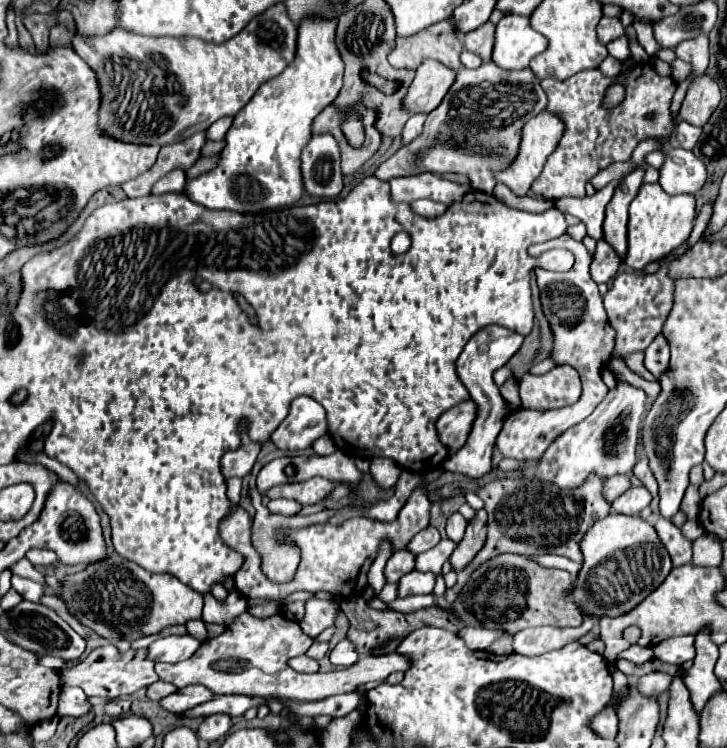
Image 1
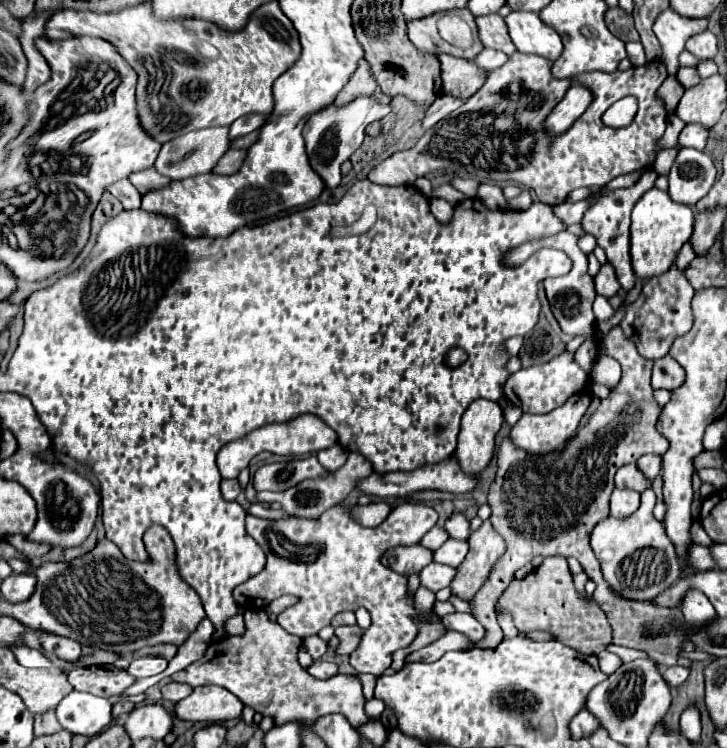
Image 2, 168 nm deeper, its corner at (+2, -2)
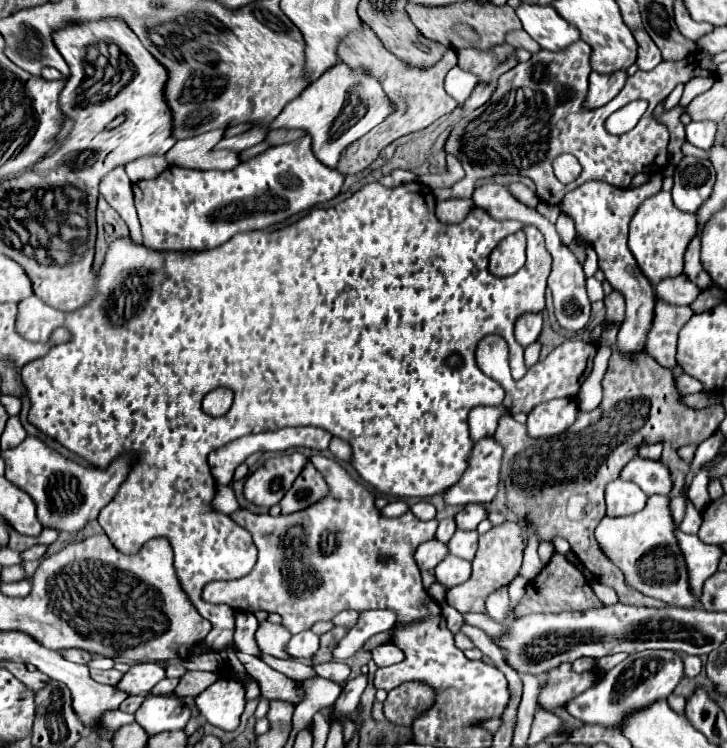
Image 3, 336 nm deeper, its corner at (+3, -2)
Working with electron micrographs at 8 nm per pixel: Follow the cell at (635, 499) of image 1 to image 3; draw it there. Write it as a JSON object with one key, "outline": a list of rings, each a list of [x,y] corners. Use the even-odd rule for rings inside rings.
{"outline":[[[614,480],[606,486],[606,508],[608,516],[628,516],[640,512],[646,506],[648,496],[632,482]]]}

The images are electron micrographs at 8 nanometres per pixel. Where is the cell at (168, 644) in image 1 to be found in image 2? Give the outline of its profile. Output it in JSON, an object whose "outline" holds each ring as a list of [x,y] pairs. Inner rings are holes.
{"outline":[[[143,656],[143,658],[137,658],[129,664],[127,672],[137,676],[137,678],[145,678],[145,676],[153,676],[153,674],[159,674],[167,668],[167,660],[163,656]]]}

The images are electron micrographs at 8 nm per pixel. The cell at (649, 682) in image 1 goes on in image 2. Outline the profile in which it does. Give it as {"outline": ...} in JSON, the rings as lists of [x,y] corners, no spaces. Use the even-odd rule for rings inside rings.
{"outline":[[[673,666],[673,668],[663,668],[661,670],[661,676],[663,680],[669,684],[669,686],[679,686],[687,680],[689,676],[689,668],[683,668],[683,666]]]}

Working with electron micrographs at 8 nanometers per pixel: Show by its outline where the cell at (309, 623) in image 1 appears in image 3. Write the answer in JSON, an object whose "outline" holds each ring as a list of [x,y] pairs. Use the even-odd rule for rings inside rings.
{"outline":[[[312,678],[304,682],[306,698],[296,706],[294,710],[294,730],[300,732],[312,724],[312,716],[324,708],[336,702],[336,698],[342,694],[342,686],[328,682],[324,678]]]}

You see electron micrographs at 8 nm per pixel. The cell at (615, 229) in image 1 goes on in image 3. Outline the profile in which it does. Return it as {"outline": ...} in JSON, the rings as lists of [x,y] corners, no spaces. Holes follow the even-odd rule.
{"outline":[[[660,174],[652,176],[642,186],[628,188],[628,192],[620,192],[620,188],[612,188],[610,184],[596,182],[596,184],[582,184],[580,188],[568,192],[568,196],[564,196],[564,202],[560,204],[560,208],[568,216],[572,216],[576,232],[580,232],[592,244],[592,248],[596,250],[598,264],[600,264],[600,270],[604,272],[606,280],[626,300],[626,318],[624,318],[624,324],[620,326],[616,346],[628,358],[646,352],[646,334],[648,334],[648,330],[652,326],[652,320],[654,320],[654,302],[656,302],[654,286],[640,272],[630,248],[626,246],[628,224],[630,224],[634,212],[638,210],[638,206],[646,198],[658,194],[660,190],[662,190],[662,176]]]}

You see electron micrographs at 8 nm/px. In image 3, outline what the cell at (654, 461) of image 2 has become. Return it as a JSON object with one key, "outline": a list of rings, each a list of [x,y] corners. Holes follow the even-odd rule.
{"outline":[[[656,442],[656,444],[646,444],[646,446],[640,446],[638,454],[640,454],[640,456],[644,456],[644,458],[658,460],[658,458],[660,458],[660,454],[662,454],[662,444],[660,444],[660,442]]]}

